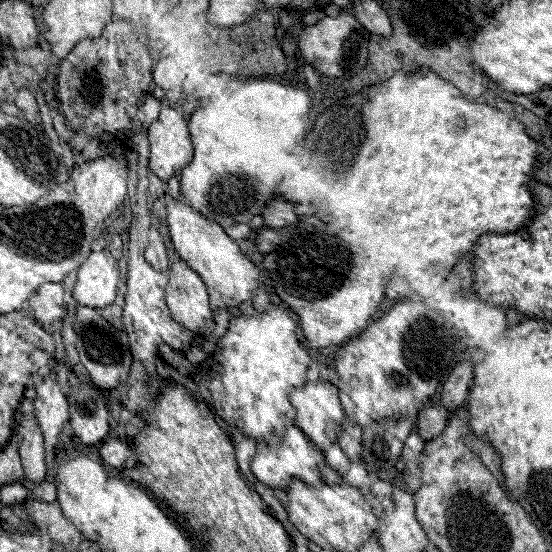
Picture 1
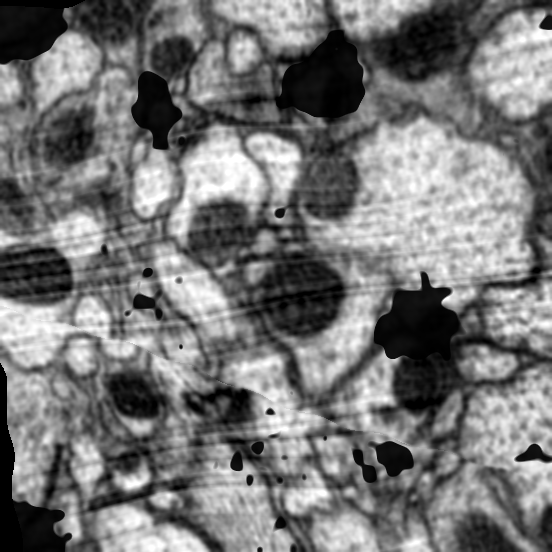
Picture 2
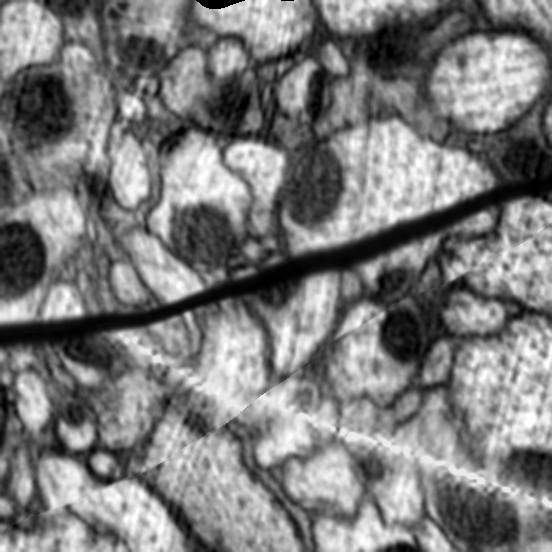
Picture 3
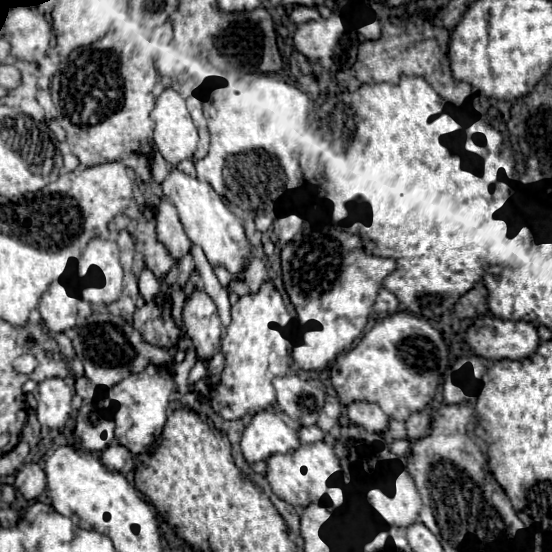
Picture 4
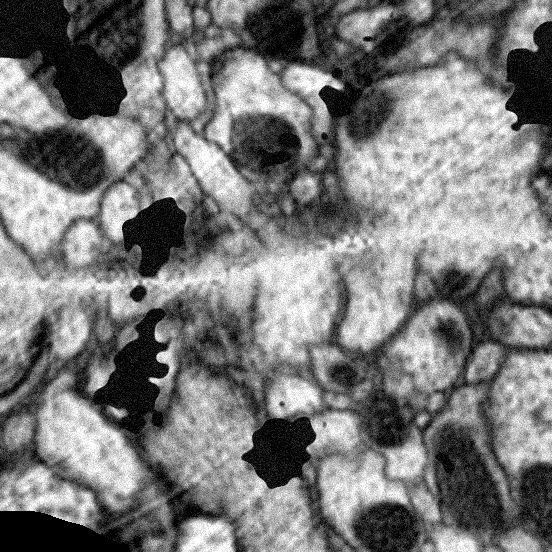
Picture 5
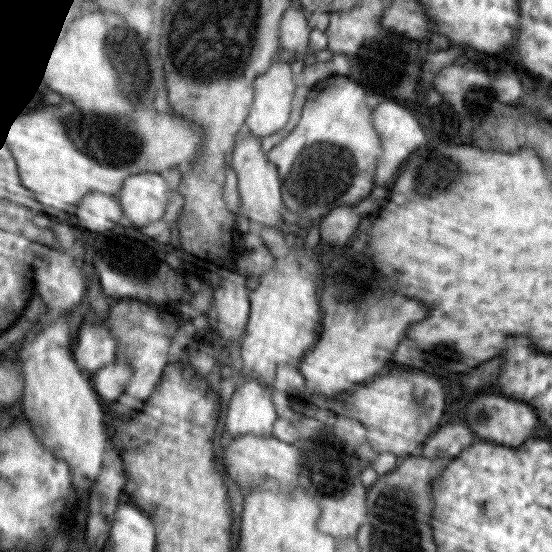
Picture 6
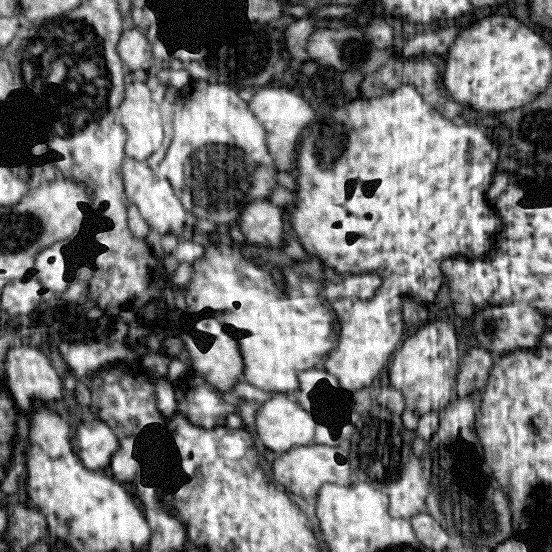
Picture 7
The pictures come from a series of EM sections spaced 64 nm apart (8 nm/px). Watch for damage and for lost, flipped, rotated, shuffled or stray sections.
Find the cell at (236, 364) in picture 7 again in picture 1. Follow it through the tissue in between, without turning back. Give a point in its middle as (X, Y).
(187, 297)

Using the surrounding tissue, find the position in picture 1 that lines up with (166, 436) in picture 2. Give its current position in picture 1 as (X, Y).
(128, 389)

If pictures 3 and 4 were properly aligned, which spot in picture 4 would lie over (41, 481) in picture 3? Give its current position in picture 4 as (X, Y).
(52, 473)

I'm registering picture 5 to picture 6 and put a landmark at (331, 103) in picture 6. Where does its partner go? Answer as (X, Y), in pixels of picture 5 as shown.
(238, 76)

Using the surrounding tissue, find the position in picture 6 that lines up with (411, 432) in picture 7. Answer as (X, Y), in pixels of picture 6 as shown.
(365, 460)

